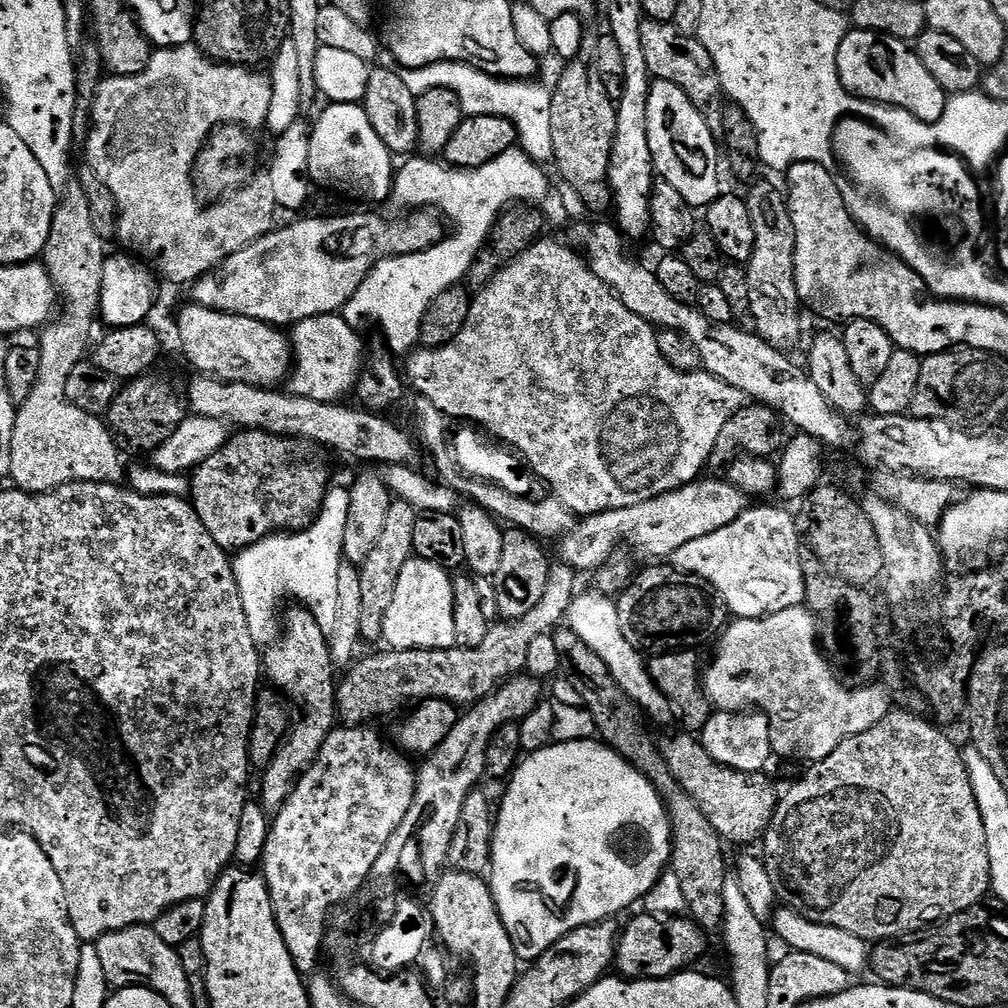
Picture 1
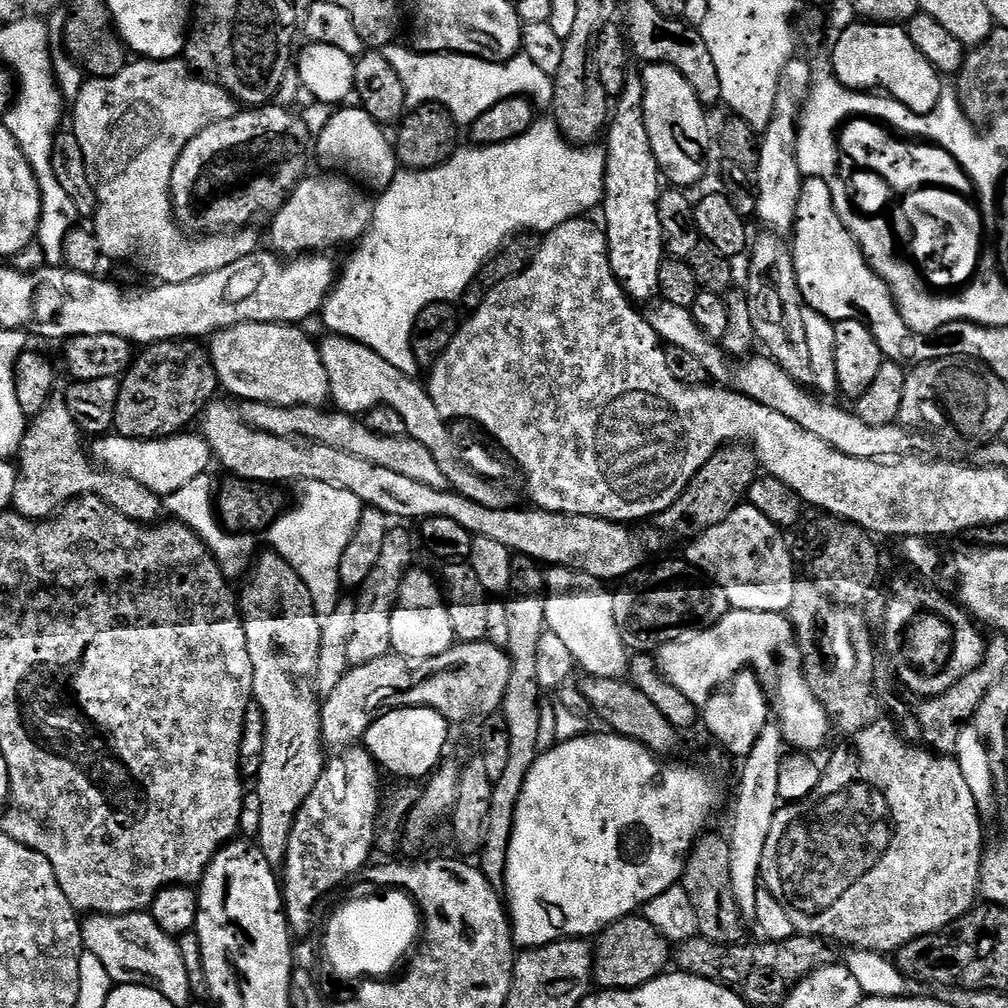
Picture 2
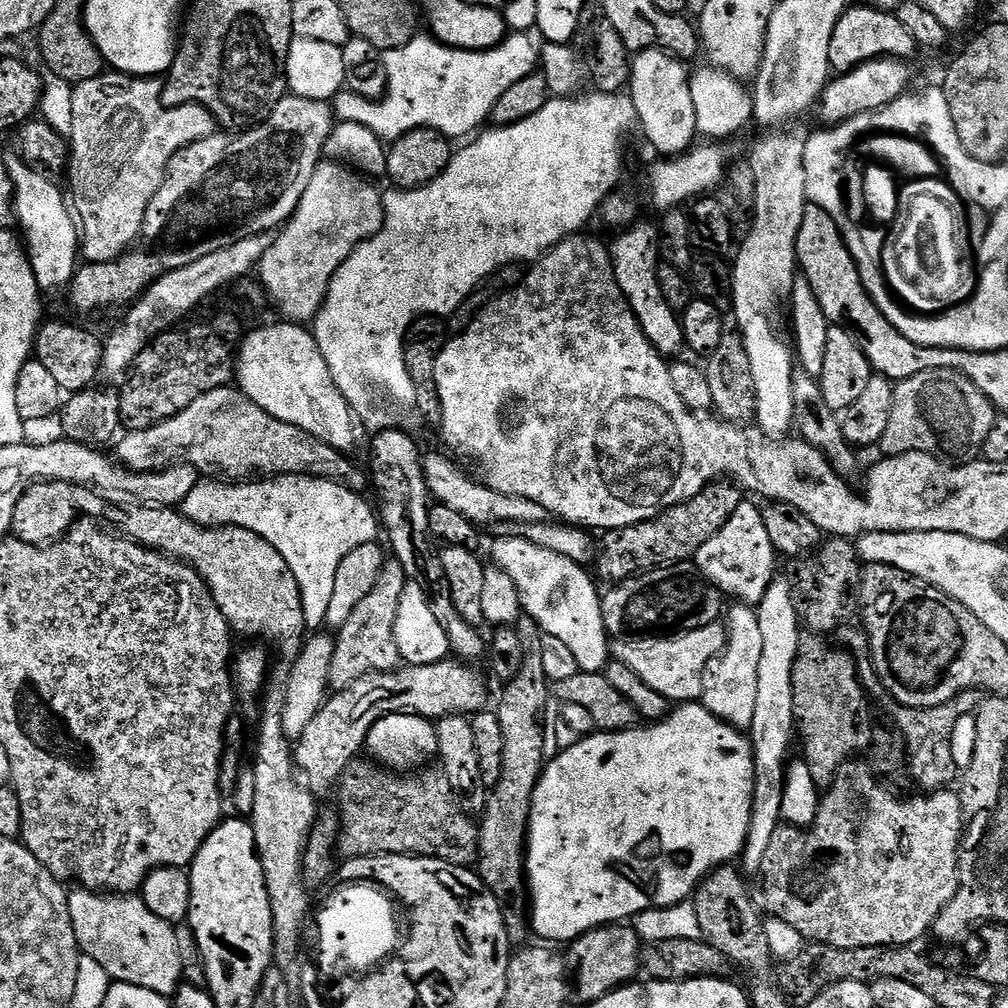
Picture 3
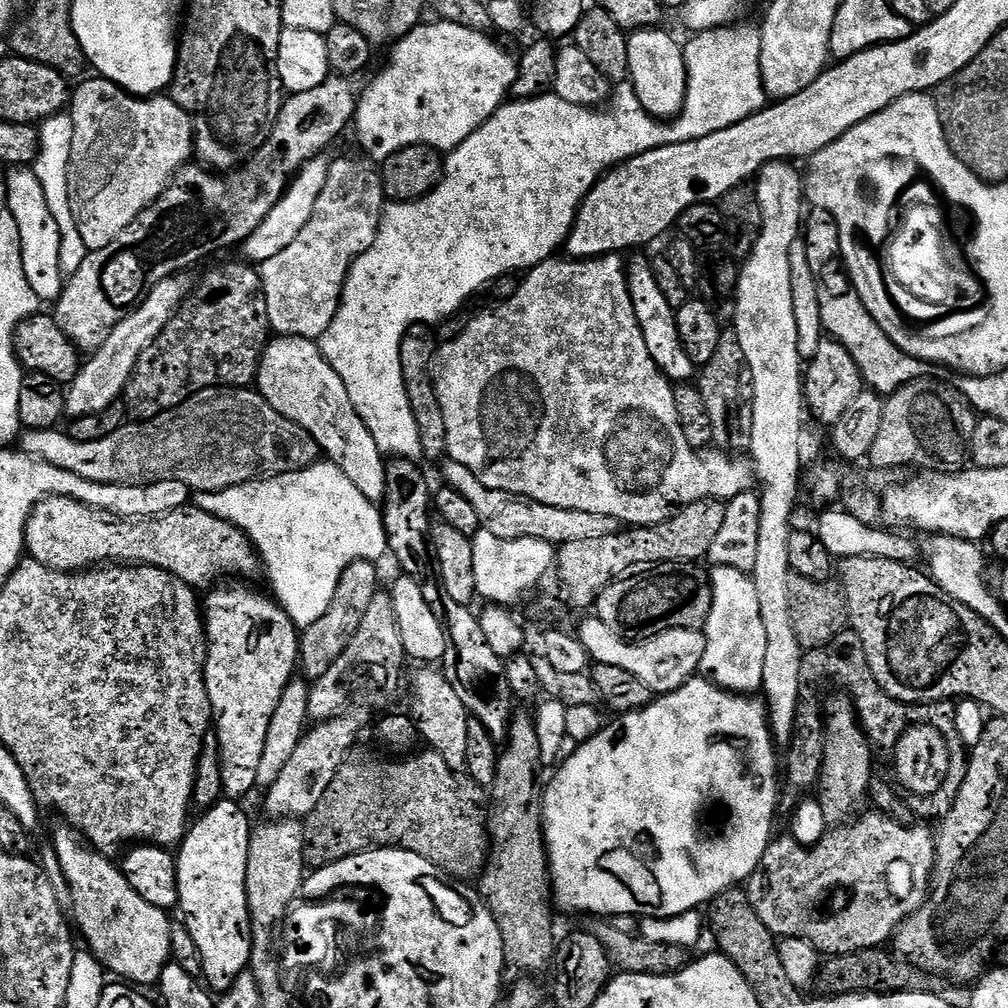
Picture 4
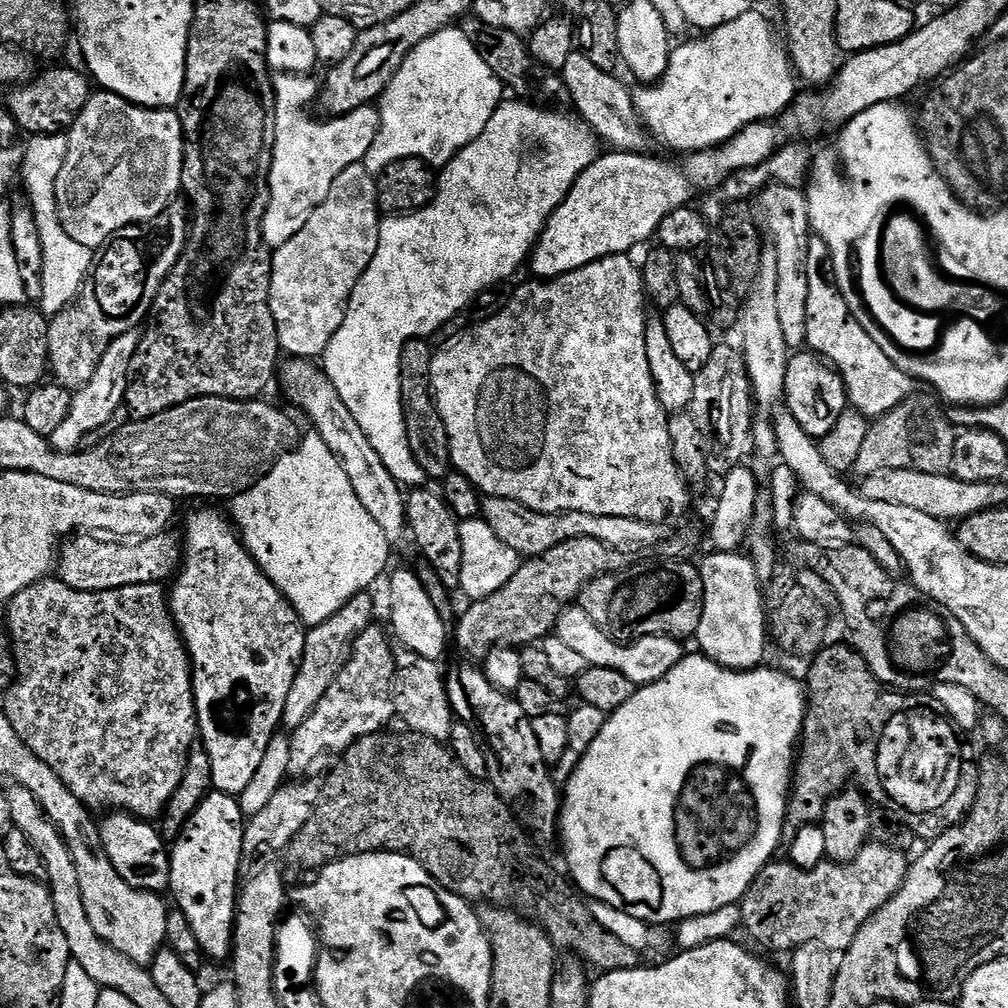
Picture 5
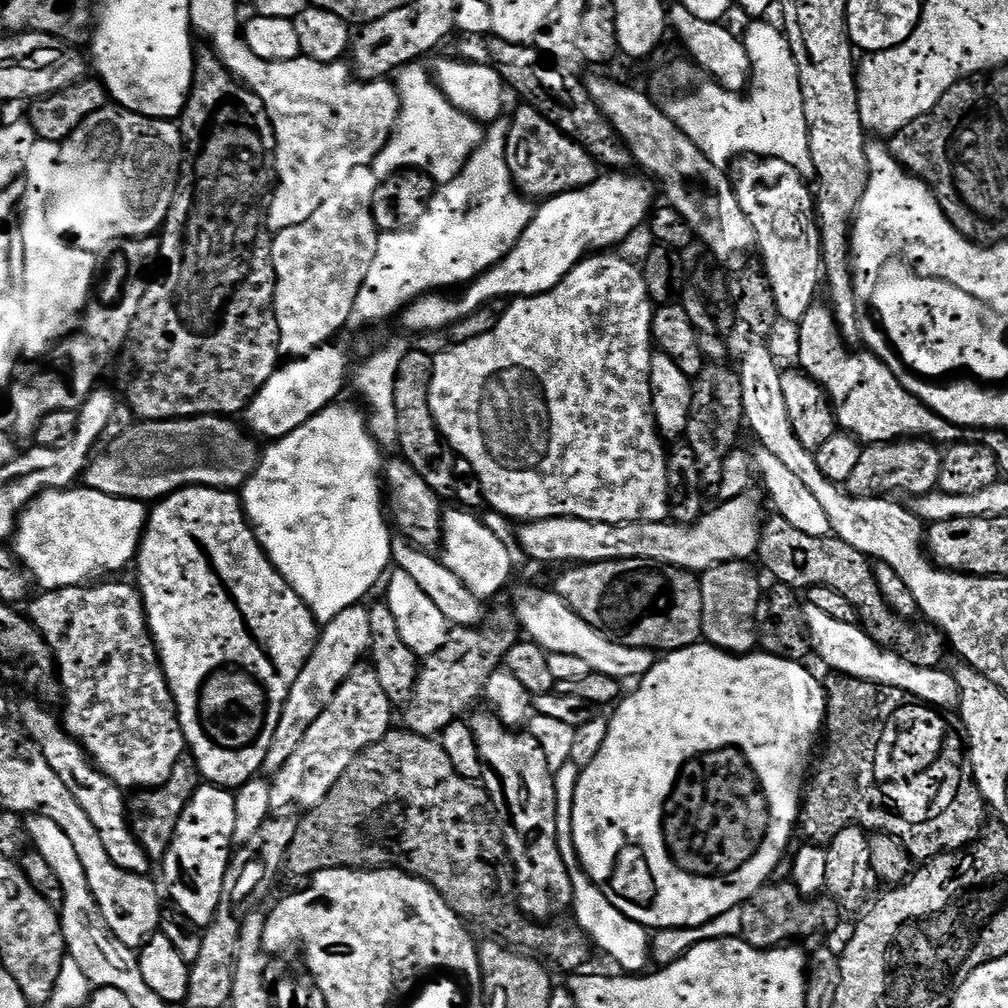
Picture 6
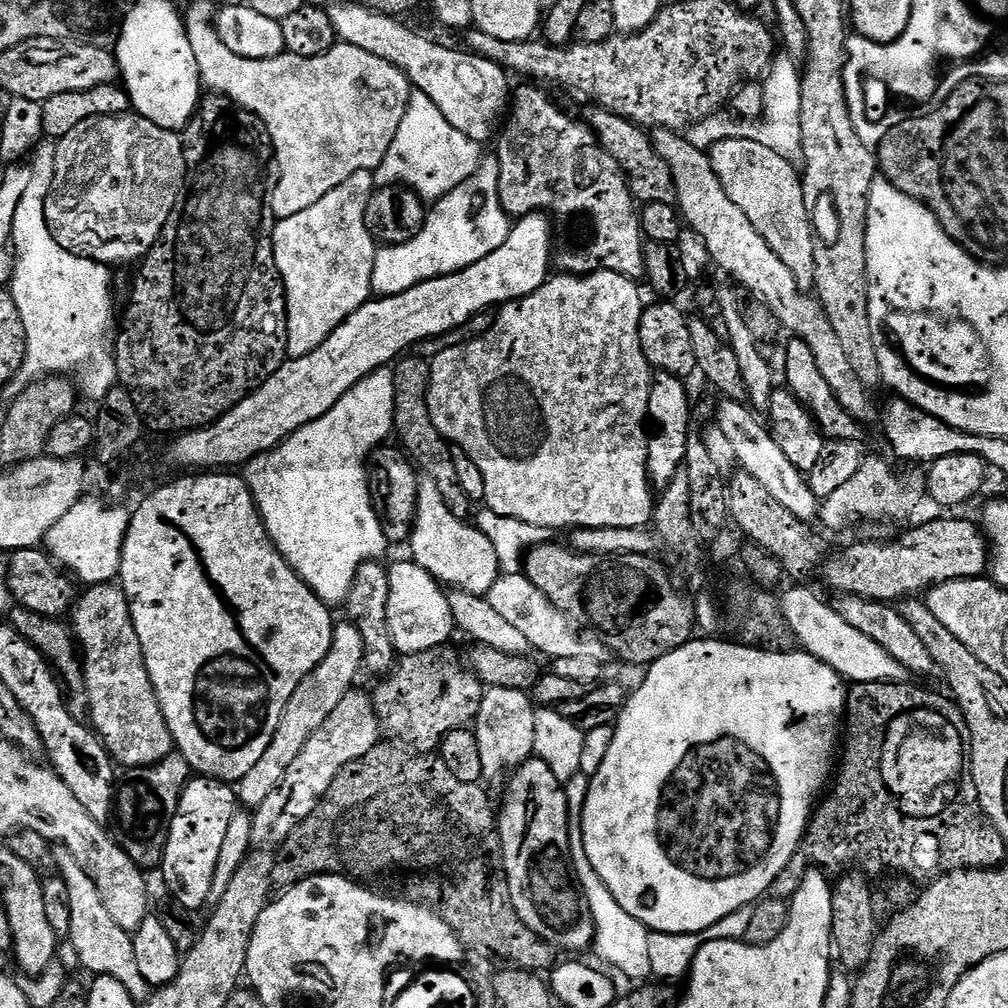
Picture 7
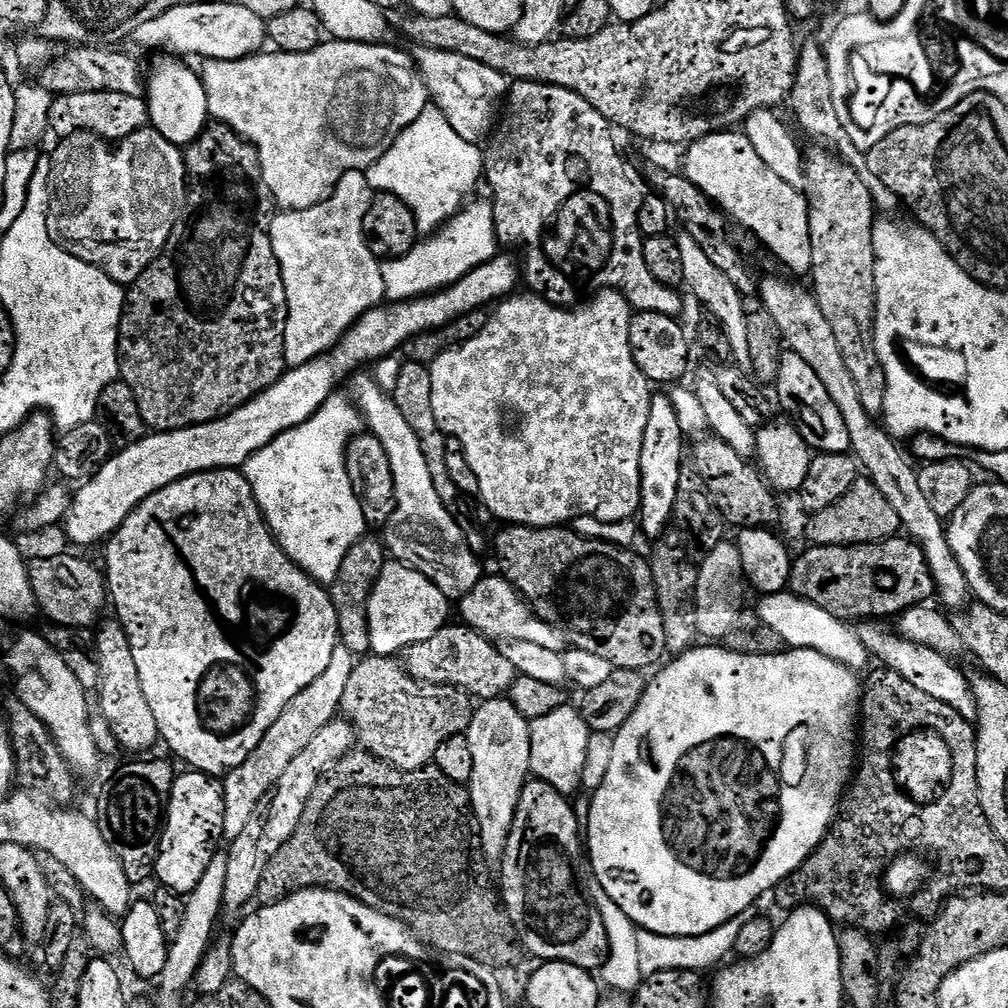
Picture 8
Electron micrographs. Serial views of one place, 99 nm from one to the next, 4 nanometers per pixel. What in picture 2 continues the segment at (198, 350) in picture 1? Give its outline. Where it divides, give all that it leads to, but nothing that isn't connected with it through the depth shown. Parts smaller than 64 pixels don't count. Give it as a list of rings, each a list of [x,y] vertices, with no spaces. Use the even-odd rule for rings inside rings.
[[[239,324],[215,333],[210,340],[210,355],[220,388],[237,396],[240,402],[253,400],[274,406],[309,404],[311,408],[327,405],[330,400],[328,375],[322,366],[320,349],[317,341],[312,341],[302,329],[295,324]]]

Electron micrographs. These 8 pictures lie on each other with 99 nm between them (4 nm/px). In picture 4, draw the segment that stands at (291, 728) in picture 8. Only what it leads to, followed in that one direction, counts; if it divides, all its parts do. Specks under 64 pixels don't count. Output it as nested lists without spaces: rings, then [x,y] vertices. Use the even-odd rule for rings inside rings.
[[[356,560],[346,570],[342,570],[342,578],[338,578],[338,590],[334,590],[334,598],[330,602],[330,610],[326,610],[326,614],[322,614],[322,618],[318,618],[314,626],[300,632],[298,664],[309,681],[315,682],[318,678],[322,678],[322,674],[326,674],[326,670],[330,670],[330,666],[338,662],[338,654],[342,654],[342,650],[350,646],[350,638],[354,638],[370,602],[374,602],[381,587],[376,568],[377,565],[371,560]]]

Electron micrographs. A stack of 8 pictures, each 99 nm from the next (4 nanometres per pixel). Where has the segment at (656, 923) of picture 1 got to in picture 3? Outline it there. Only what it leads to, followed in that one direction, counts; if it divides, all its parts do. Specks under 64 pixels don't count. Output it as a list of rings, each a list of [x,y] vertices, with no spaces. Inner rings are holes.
[[[627,923],[603,924],[600,928],[592,928],[571,941],[567,948],[566,971],[569,977],[574,978],[575,999],[577,996],[584,1006],[591,1006],[608,992],[633,983],[641,975],[642,941],[635,927]]]

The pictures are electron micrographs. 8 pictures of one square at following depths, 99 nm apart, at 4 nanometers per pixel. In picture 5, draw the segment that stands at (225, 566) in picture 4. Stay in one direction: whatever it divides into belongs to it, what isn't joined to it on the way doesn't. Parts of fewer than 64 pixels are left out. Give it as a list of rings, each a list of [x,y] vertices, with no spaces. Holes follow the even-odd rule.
[[[165,530],[157,536],[146,536],[135,542],[108,542],[112,544],[103,544],[100,541],[103,539],[92,534],[77,535],[59,549],[58,578],[66,586],[83,592],[105,592],[122,586],[167,581],[179,569],[182,559],[181,541],[177,537],[175,540],[170,533]]]

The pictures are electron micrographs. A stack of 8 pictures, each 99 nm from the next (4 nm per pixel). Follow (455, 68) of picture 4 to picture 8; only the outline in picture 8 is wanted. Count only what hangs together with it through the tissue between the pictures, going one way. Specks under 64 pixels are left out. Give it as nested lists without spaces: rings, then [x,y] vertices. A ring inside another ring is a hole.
[[[429,106],[418,114],[418,118],[410,126],[398,134],[398,138],[386,150],[382,158],[378,158],[376,164],[370,165],[366,170],[370,186],[377,193],[393,192],[410,210],[416,219],[416,230],[420,234],[435,234],[464,207],[466,201],[473,195],[476,183],[481,183],[484,176],[484,152],[466,138],[461,138],[454,131],[454,126],[446,122],[446,114],[435,106]]]

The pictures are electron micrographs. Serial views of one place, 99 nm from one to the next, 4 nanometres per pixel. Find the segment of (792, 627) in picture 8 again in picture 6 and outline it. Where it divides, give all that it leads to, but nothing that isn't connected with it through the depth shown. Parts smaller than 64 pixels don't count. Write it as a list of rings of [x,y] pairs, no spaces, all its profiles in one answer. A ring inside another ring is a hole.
[[[803,605],[804,620],[808,624],[808,639],[812,641],[815,655],[820,655],[832,667],[831,671],[843,676],[853,676],[869,680],[882,686],[894,686],[917,696],[922,702],[932,704],[941,710],[956,710],[960,706],[958,682],[951,671],[943,672],[943,667],[919,668],[904,657],[886,650],[878,641],[864,631],[859,623],[847,624],[822,614],[818,606]]]

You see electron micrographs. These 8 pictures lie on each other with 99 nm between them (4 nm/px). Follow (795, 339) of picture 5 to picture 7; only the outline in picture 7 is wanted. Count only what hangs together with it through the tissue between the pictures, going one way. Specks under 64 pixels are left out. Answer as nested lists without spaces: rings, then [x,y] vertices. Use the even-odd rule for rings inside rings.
[[[720,140],[711,145],[710,159],[714,174],[718,174],[726,194],[730,194],[730,202],[750,218],[754,230],[766,238],[770,250],[786,262],[798,286],[805,290],[815,289],[816,233],[812,231],[810,200],[801,173],[774,150],[750,140]]]

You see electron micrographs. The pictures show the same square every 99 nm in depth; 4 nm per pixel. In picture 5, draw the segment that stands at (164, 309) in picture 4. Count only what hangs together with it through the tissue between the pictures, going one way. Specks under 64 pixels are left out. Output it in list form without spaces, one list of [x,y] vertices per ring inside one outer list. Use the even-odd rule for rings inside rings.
[[[127,332],[110,342],[106,346],[106,354],[102,354],[102,362],[94,370],[94,378],[86,382],[81,388],[75,389],[72,398],[72,409],[66,414],[66,422],[62,422],[58,433],[58,448],[62,452],[77,451],[85,443],[84,435],[109,423],[112,415],[123,405],[126,386],[128,385],[128,367],[138,350],[140,332]]]

